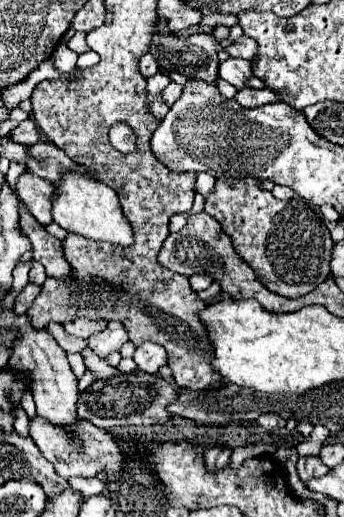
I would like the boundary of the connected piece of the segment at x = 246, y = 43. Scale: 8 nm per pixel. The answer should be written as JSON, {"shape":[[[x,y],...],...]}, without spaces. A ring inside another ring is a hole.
{"shape":[[[241,37],[241,39],[237,39],[233,45],[229,45],[227,49],[225,49],[231,57],[245,57],[247,61],[253,61],[255,59],[255,55],[257,55],[257,41],[253,41],[251,37]]]}

